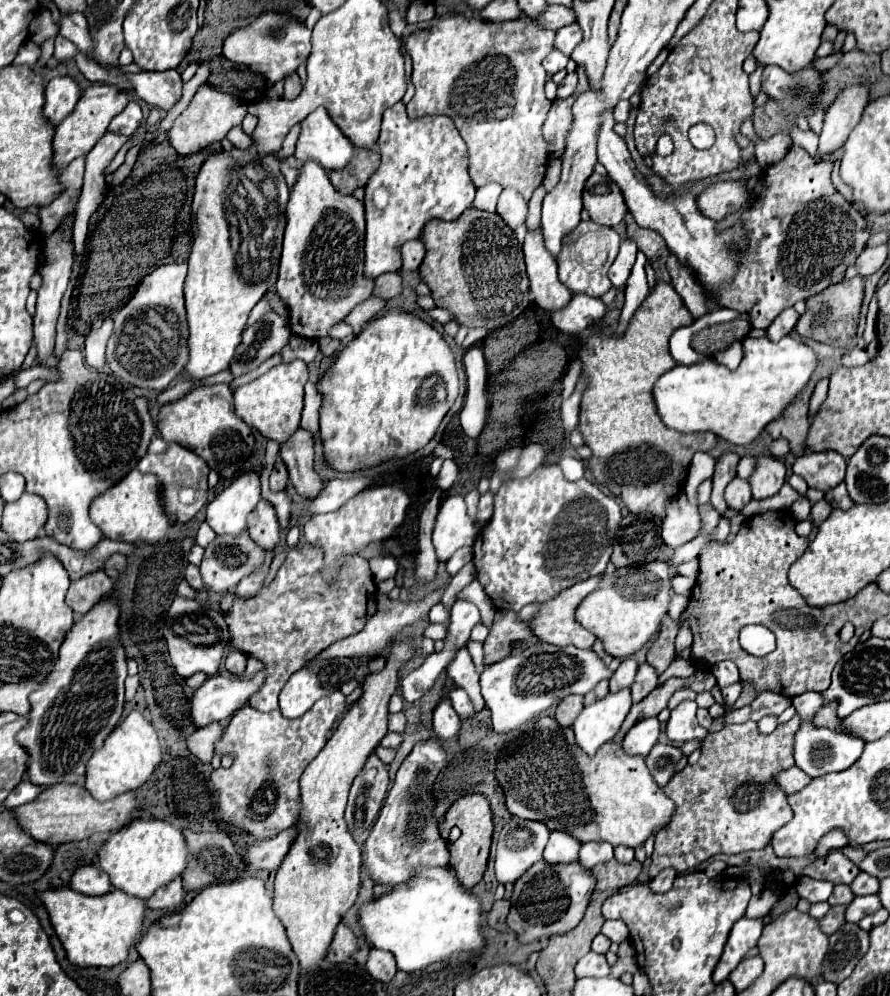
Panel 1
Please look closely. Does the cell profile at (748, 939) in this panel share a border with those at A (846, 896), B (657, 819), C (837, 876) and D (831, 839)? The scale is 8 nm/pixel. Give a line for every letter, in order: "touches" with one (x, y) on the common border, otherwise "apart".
A: apart
B: apart
C: apart
D: apart

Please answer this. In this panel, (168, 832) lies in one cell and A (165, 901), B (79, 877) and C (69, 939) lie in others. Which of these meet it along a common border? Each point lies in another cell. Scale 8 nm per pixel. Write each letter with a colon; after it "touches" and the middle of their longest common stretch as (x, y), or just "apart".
A: touches (163, 886)
B: touches (107, 875)
C: touches (129, 894)

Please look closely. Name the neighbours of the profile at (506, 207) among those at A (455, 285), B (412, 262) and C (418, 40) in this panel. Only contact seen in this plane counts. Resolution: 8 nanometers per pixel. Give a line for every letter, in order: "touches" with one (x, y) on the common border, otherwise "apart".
A: touches (504, 221)
B: apart
C: touches (517, 191)

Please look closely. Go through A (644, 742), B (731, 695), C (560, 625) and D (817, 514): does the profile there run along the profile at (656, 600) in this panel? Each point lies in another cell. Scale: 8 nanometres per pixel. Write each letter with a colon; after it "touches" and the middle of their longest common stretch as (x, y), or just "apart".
A: apart
B: apart
C: touches (577, 608)
D: apart

